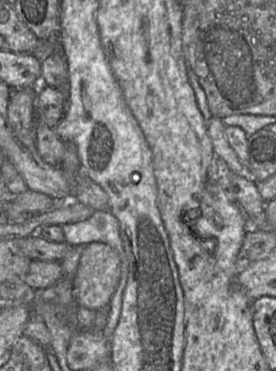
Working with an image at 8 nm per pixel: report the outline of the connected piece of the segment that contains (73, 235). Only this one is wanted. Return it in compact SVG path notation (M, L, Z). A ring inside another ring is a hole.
M96 210L87 220L64 224L61 227L65 242L70 246L102 242L111 246L121 261L126 260L119 222L110 211Z

